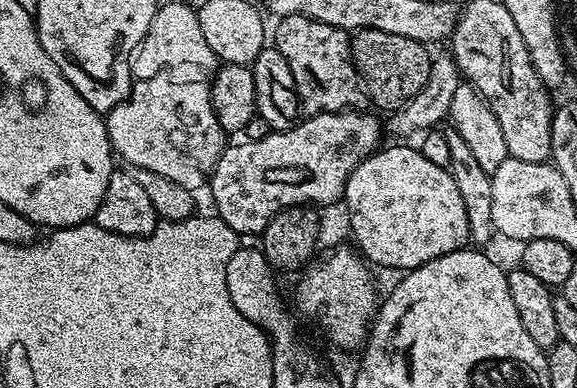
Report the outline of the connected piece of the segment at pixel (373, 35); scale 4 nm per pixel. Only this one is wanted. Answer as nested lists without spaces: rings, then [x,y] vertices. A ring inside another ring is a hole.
[[[372,28],[356,31],[351,36],[351,41],[352,60],[360,74],[360,81],[368,92],[368,98],[373,104],[385,107],[385,112],[391,113],[397,107],[406,105],[406,101],[410,101],[414,93],[426,85],[433,56],[428,55],[429,48],[425,44]]]

